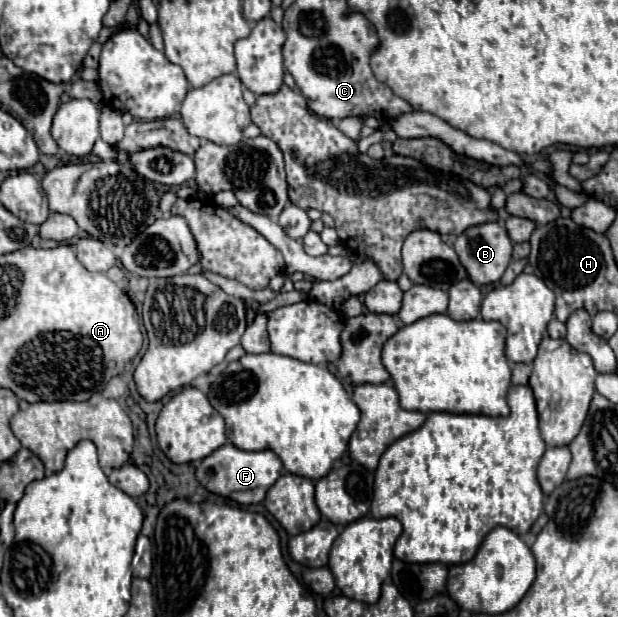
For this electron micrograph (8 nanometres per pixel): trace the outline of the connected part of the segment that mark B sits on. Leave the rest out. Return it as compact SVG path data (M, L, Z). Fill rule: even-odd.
M482 223L478 227L468 227L462 235L458 235L454 249L474 285L498 283L512 259L512 241L506 233L506 227L500 223Z

